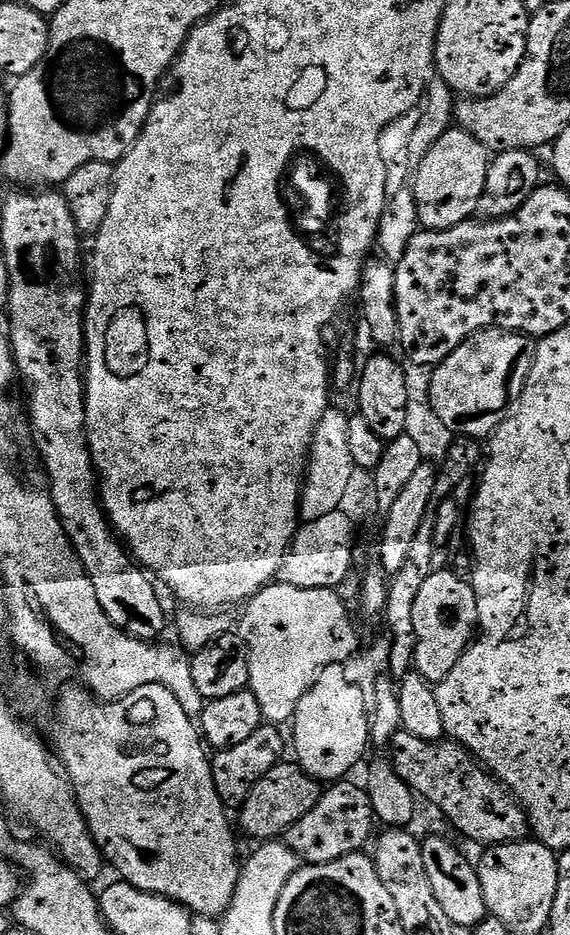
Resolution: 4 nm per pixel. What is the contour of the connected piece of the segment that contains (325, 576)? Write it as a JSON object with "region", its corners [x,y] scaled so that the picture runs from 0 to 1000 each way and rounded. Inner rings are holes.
{"region":[[[593,547],[572,550],[572,554],[542,556],[521,568],[498,604],[491,606],[489,619],[509,627],[530,627],[530,631],[598,628],[596,624],[618,607],[618,589],[625,586],[626,561],[607,550]]]}

